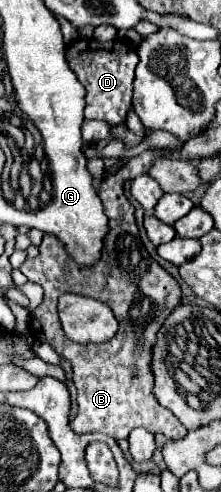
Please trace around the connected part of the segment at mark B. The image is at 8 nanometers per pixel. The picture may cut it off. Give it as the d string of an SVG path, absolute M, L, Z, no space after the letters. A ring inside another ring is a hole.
M143 155L129 159L117 173L109 175L97 185L111 229L105 239L101 263L97 263L97 267L79 269L65 257L65 251L61 251L61 245L57 239L53 239L53 235L43 235L39 255L35 259L27 259L19 269L29 281L39 283L45 289L43 303L29 311L29 333L35 341L47 341L73 367L79 411L71 421L71 429L75 433L105 433L113 439L127 439L131 429L143 427L153 435L161 433L165 439L179 441L187 435L187 429L177 423L177 417L169 409L161 407L153 395L155 375L151 369L151 359L157 343L157 331L171 315L173 307L181 303L181 287L171 273L167 273L147 253L139 239L133 205L123 193L123 183L139 173L143 173ZM137 163L141 163L139 169ZM63 293L85 295L109 305L119 323L115 337L101 345L77 345L69 341L57 319L57 299Z

